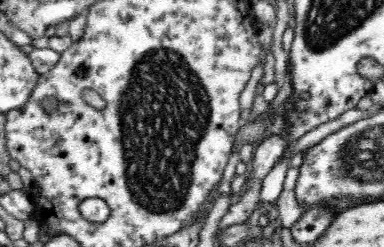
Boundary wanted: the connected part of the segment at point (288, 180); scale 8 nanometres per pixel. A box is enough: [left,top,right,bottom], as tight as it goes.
[275,168,307,228]

